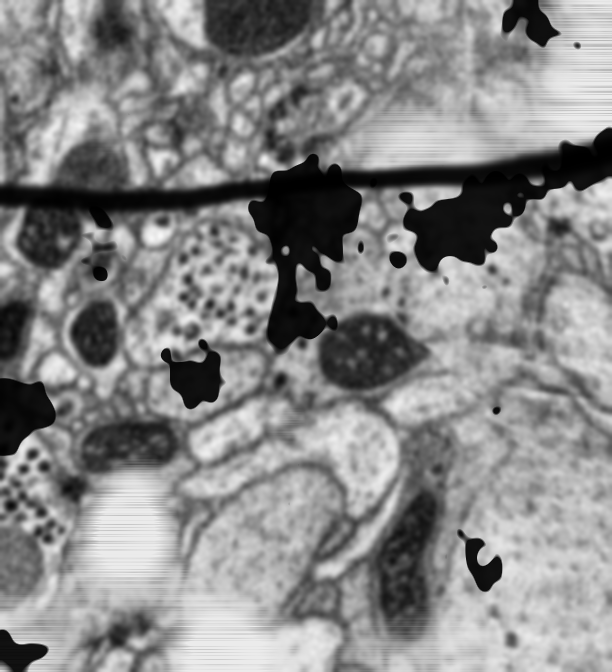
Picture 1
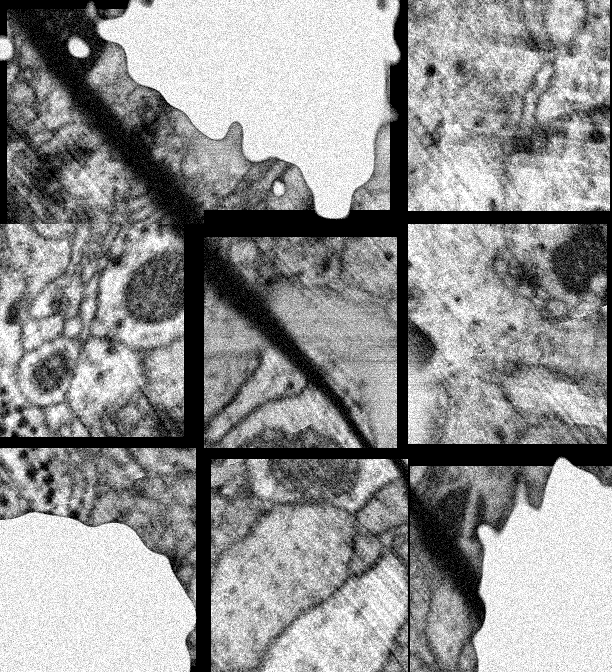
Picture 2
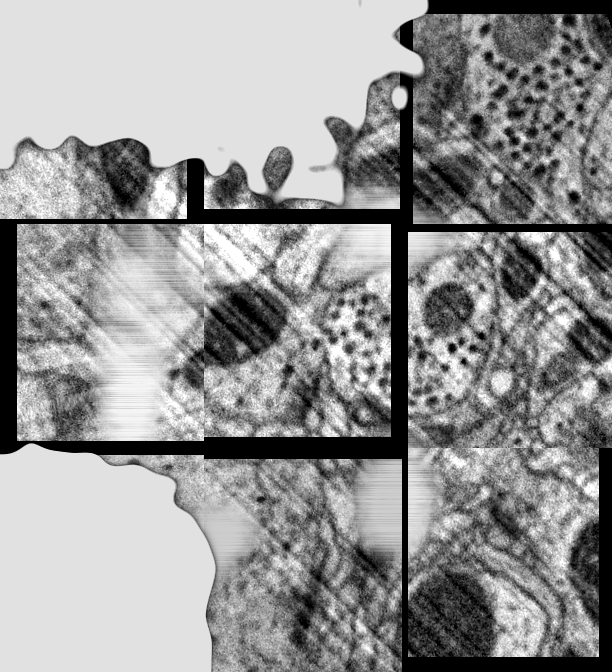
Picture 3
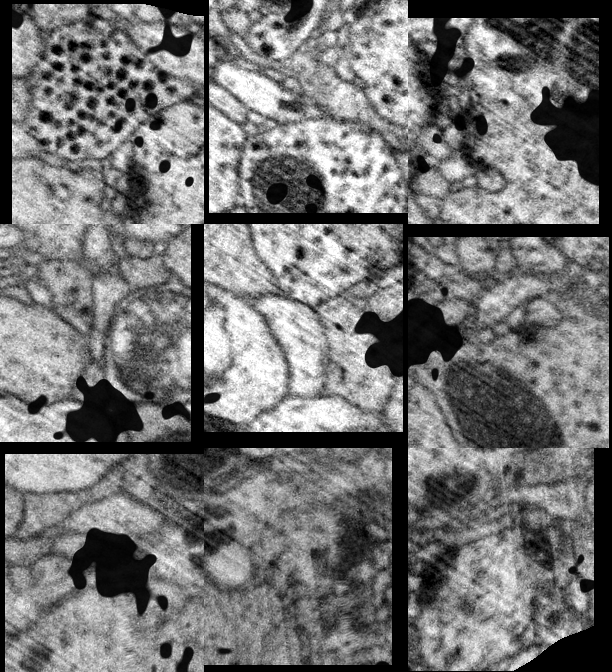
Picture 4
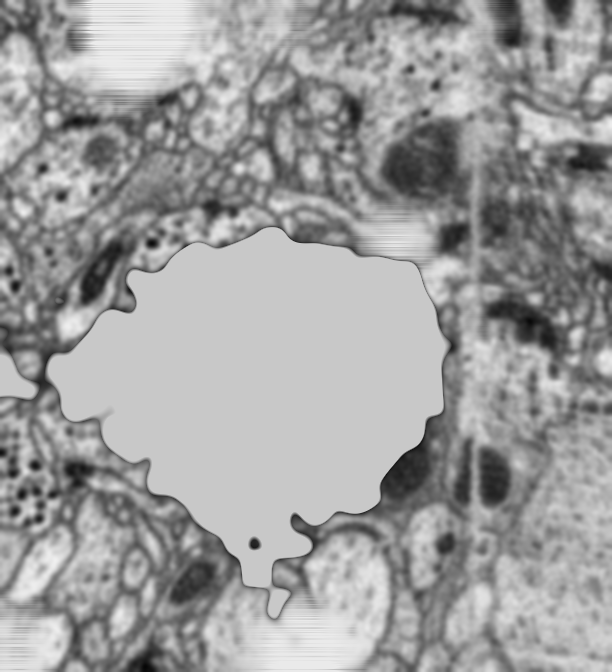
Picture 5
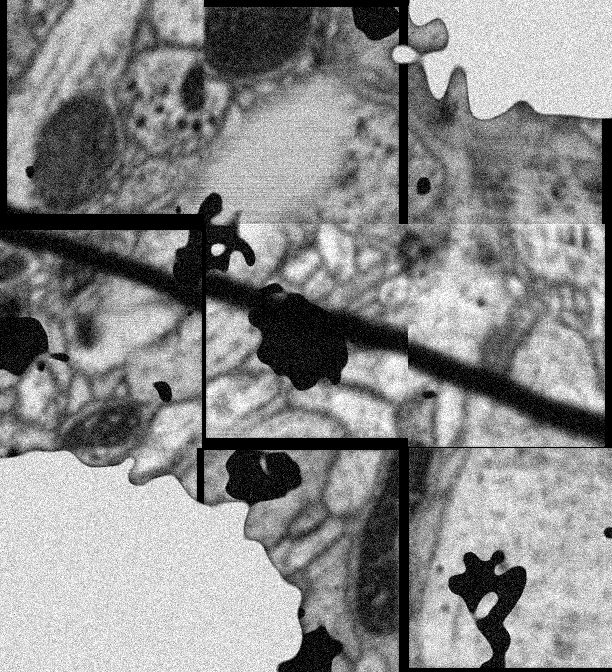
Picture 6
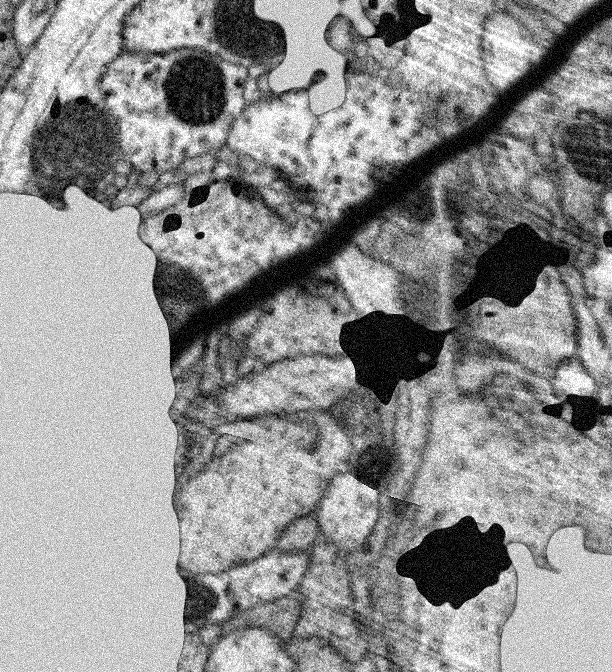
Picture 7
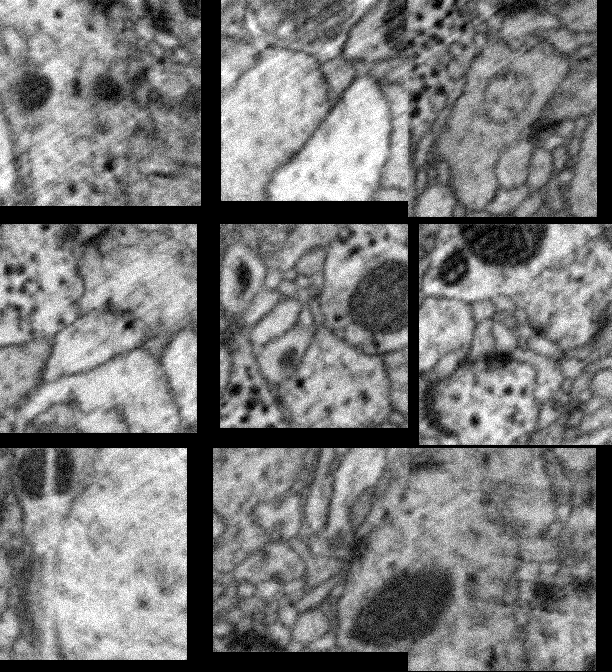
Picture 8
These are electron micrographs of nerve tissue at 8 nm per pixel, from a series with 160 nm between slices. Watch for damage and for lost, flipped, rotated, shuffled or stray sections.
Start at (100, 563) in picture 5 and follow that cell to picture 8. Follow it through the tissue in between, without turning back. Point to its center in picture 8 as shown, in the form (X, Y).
(471, 143)

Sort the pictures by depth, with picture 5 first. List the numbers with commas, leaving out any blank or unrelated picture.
5, 4, 8, 2, 3, 1, 6, 7

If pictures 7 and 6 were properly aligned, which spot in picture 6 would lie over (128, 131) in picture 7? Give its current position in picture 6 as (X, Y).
(134, 130)

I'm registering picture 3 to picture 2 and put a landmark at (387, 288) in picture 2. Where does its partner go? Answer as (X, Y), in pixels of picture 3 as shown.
(212, 463)

